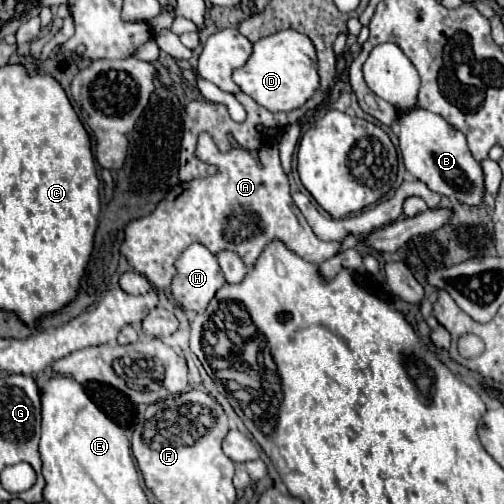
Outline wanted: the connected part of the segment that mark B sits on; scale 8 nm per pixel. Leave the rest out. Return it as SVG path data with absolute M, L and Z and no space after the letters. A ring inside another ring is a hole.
M379 44L369 54L363 66L365 82L369 88L389 104L397 108L397 136L399 150L405 162L405 168L421 182L425 182L431 190L441 196L449 196L467 206L479 206L483 202L483 172L479 162L471 156L467 148L467 140L463 132L447 124L441 116L417 108L417 92L419 92L419 74L407 56L401 52L397 44Z

